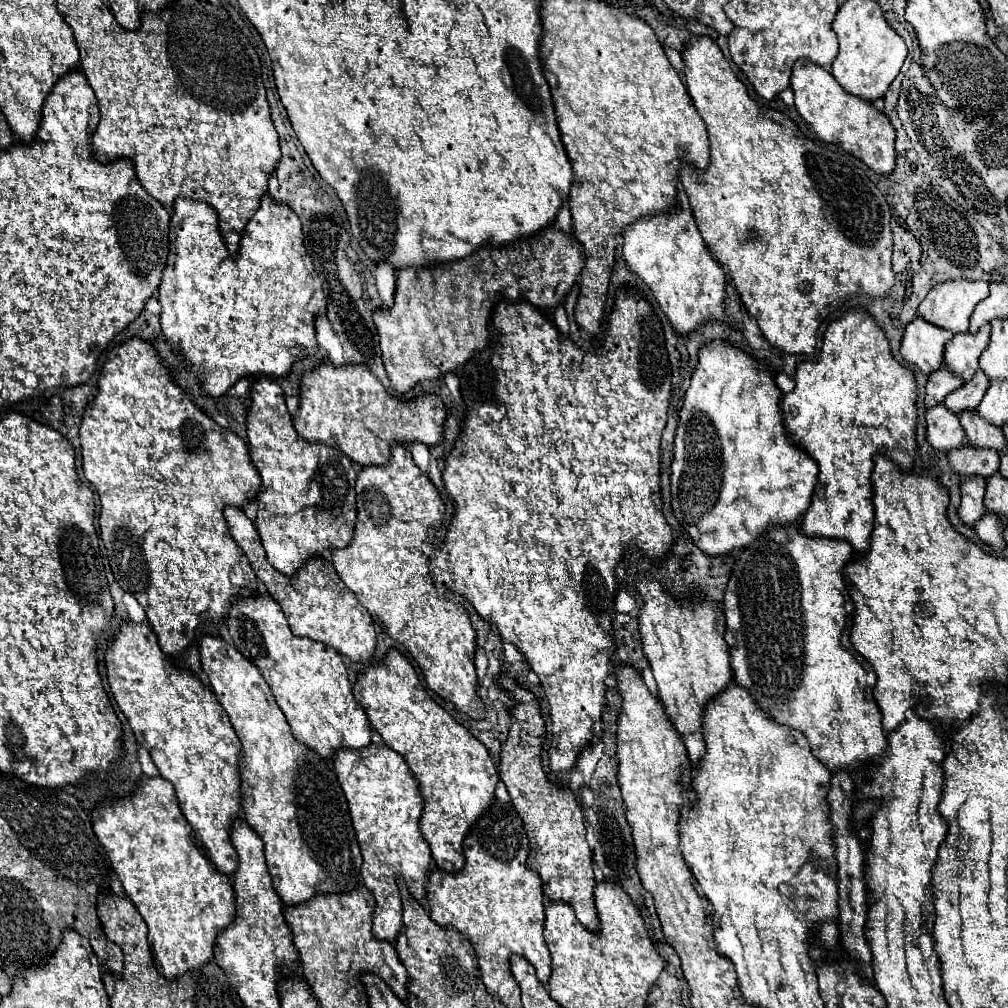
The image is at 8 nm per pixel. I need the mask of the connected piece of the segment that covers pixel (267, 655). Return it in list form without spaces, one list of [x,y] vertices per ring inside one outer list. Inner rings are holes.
[[[256,592],[256,596],[240,598],[230,604],[230,610],[226,614],[226,626],[232,636],[234,646],[262,672],[264,680],[268,682],[280,710],[284,712],[292,734],[306,746],[310,746],[314,752],[318,752],[322,758],[332,758],[332,754],[338,750],[338,746],[346,748],[364,748],[370,744],[370,724],[362,710],[362,706],[352,696],[352,684],[346,674],[346,666],[342,662],[342,656],[336,648],[330,648],[322,642],[314,642],[310,638],[298,638],[290,632],[288,622],[284,618],[284,612],[280,610],[280,604],[272,600],[268,594]]]

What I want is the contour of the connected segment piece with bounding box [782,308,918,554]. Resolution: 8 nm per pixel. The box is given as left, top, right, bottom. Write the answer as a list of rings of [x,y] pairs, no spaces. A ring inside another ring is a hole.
[[[852,308],[848,310],[842,318],[838,320],[832,320],[828,324],[828,330],[824,332],[824,342],[822,342],[822,350],[812,358],[812,360],[804,360],[798,364],[796,368],[796,374],[794,374],[794,390],[790,394],[784,396],[782,400],[782,414],[784,414],[784,426],[786,426],[786,432],[788,436],[802,444],[802,448],[806,452],[810,452],[810,456],[816,460],[820,472],[818,472],[818,484],[814,488],[814,494],[812,494],[812,504],[810,508],[806,510],[804,518],[802,518],[802,532],[808,534],[808,536],[828,536],[828,538],[840,538],[840,540],[846,540],[854,546],[854,550],[858,554],[864,554],[866,548],[868,548],[868,540],[870,540],[870,534],[872,534],[872,526],[874,526],[874,508],[872,508],[872,458],[878,454],[878,452],[886,452],[888,458],[892,458],[902,470],[910,470],[914,468],[914,462],[916,462],[916,380],[914,380],[914,372],[904,368],[900,362],[894,360],[894,356],[890,354],[890,344],[886,340],[886,334],[882,332],[882,328],[876,324],[876,320],[868,314],[866,308]]]

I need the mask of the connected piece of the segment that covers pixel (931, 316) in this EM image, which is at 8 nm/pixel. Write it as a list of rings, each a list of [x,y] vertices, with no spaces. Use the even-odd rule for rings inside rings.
[[[948,280],[934,286],[922,300],[918,314],[954,334],[968,332],[968,320],[978,302],[988,296],[984,280]]]

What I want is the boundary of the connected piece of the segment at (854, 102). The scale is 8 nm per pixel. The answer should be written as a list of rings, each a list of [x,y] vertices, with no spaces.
[[[798,60],[794,64],[790,88],[794,90],[796,110],[820,140],[838,142],[846,152],[860,158],[878,174],[890,174],[894,170],[894,128],[890,120],[872,106],[872,102],[846,94],[828,70],[810,60]]]

